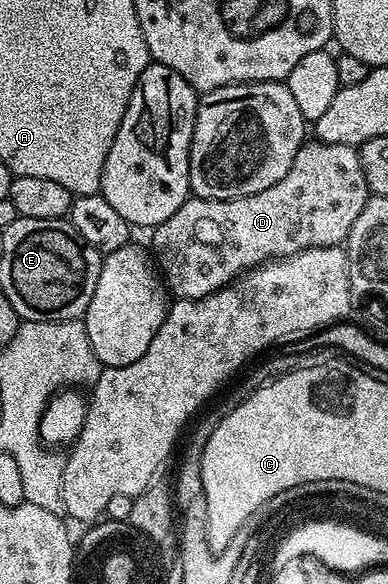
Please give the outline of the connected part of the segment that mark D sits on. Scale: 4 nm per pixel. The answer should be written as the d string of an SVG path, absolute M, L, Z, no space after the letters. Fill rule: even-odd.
M307 140L303 142L300 152L296 152L296 160L292 160L292 168L288 168L288 176L284 176L284 180L279 180L277 184L272 184L272 188L264 188L264 192L256 192L252 196L244 196L243 198L229 198L223 202L213 202L210 198L195 198L193 196L186 199L186 202L170 219L164 224L153 227L154 246L152 245L152 255L157 263L158 269L161 271L162 278L165 279L165 284L168 287L169 293L175 299L180 298L203 298L209 294L215 294L217 290L222 290L228 283L234 281L240 274L246 273L248 270L253 270L262 265L264 262L271 261L276 258L286 258L289 254L299 254L302 250L308 248L316 248L317 246L342 246L346 241L348 232L352 228L352 224L356 224L356 216L360 216L360 212L364 212L364 204L366 199L371 197L370 189L364 178L364 168L362 167L362 155L355 147L345 146L344 144L328 144L327 142L319 142L317 140ZM216 224L216 228L222 230L222 224L226 230L224 234L224 254L222 256L202 256L202 260L198 262L174 262L174 248L176 244L188 244L188 240L192 240L196 228L204 230L206 226Z

